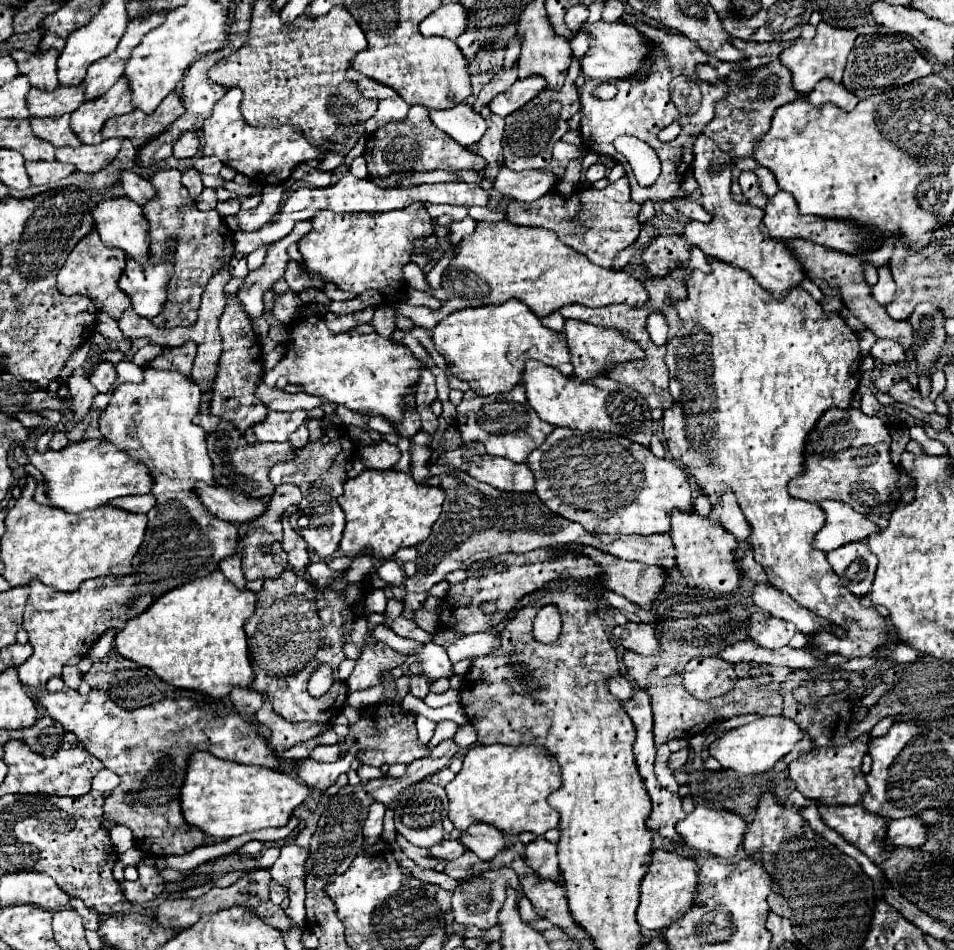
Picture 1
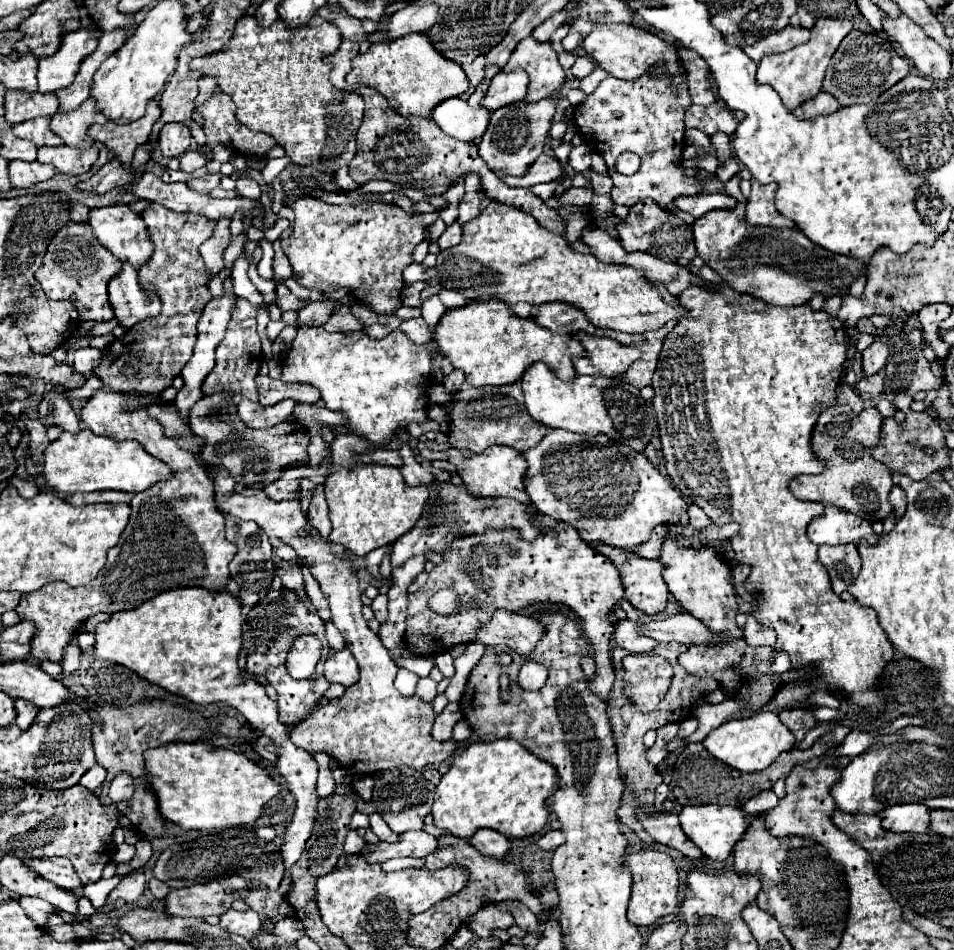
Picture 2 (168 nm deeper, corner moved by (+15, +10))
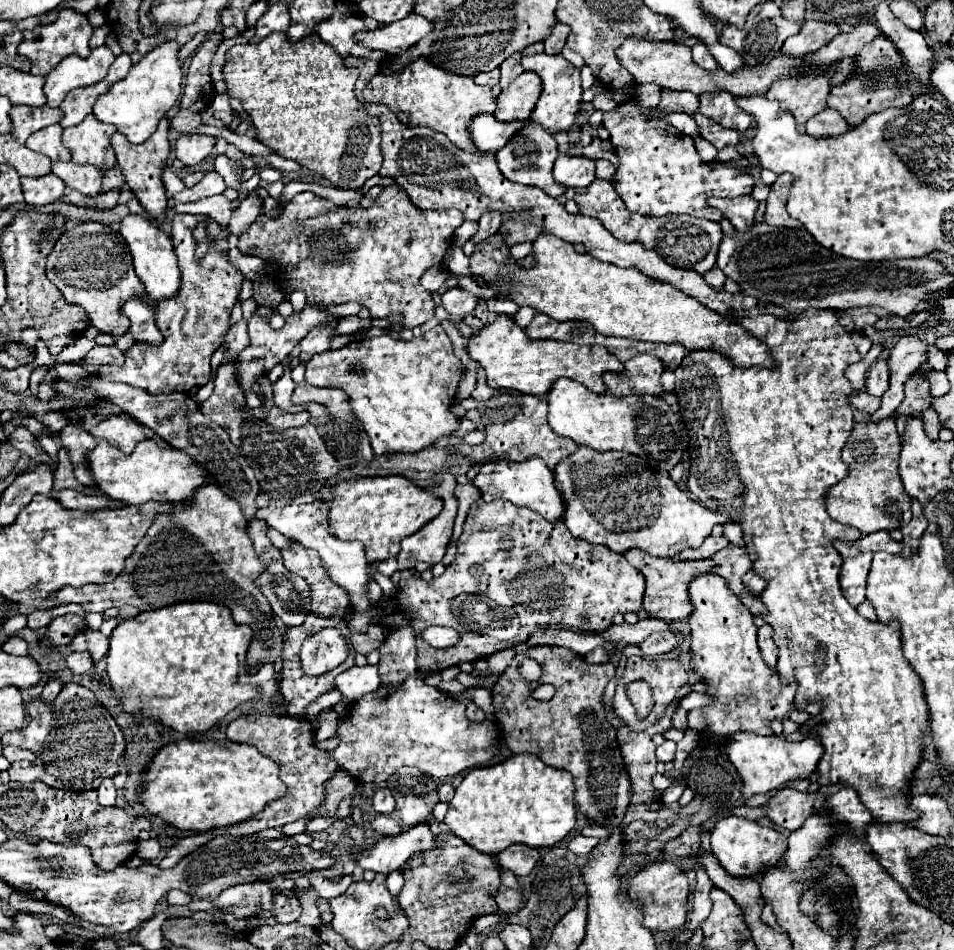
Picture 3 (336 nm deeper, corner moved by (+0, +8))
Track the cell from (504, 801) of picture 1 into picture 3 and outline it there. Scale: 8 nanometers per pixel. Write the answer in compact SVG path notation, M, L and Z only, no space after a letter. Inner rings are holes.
M513 755L493 767L471 769L455 789L445 823L451 833L485 855L497 855L513 843L527 847L553 847L575 827L573 777L551 769L535 755Z

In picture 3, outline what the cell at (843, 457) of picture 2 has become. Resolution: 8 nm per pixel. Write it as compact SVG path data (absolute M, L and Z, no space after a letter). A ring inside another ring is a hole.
M893 419L881 421L881 425L855 423L851 437L843 449L843 461L849 465L849 475L843 481L839 481L839 485L831 487L827 493L829 515L839 523L857 527L861 535L869 535L875 531L893 531L907 525L913 515L911 515L911 497L905 493L899 477L899 453L901 453L901 441Z

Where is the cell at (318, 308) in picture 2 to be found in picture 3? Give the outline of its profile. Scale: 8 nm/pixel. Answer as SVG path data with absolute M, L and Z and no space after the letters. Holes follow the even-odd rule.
M327 325L327 327L319 327L319 329L311 329L311 333L299 343L301 347L301 355L299 361L305 365L315 353L327 351L329 343L331 343L331 335L335 333L337 325Z

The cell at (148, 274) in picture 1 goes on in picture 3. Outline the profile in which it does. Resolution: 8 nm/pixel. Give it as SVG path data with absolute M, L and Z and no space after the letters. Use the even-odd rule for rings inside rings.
M139 299L127 301L127 305L123 305L123 313L131 321L129 331L137 343L149 343L149 345L163 343L163 335L155 325L155 315L151 313L151 307L145 301L139 301Z

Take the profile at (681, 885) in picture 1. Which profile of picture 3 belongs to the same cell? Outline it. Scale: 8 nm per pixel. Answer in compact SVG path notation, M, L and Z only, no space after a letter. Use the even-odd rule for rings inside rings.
M657 861L645 865L641 871L631 877L627 885L627 895L633 901L643 905L643 927L651 931L671 931L681 929L687 921L687 897L689 897L689 883L685 873L681 873L673 863Z

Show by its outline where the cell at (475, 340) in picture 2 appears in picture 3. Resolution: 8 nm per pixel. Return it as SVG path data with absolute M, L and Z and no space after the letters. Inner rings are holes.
M499 315L493 323L485 325L483 331L475 333L467 343L469 355L487 371L489 387L503 387L527 395L543 397L551 385L561 379L573 379L583 383L593 393L607 393L601 379L603 373L621 373L623 363L601 345L571 345L563 341L531 341L509 315Z

